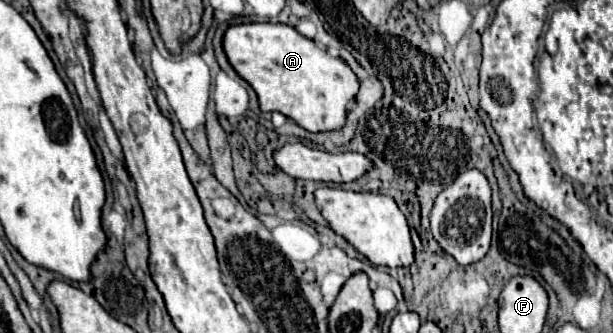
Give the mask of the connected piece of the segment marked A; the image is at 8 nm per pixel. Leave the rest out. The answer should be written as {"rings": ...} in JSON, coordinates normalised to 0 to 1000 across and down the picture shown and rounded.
{"rings":[[[462,69],[374,75],[364,105],[364,153],[393,237],[419,279],[429,339],[455,333],[507,399],[543,393],[563,375],[566,309],[579,297],[586,243],[566,189],[540,171],[527,141]]]}

